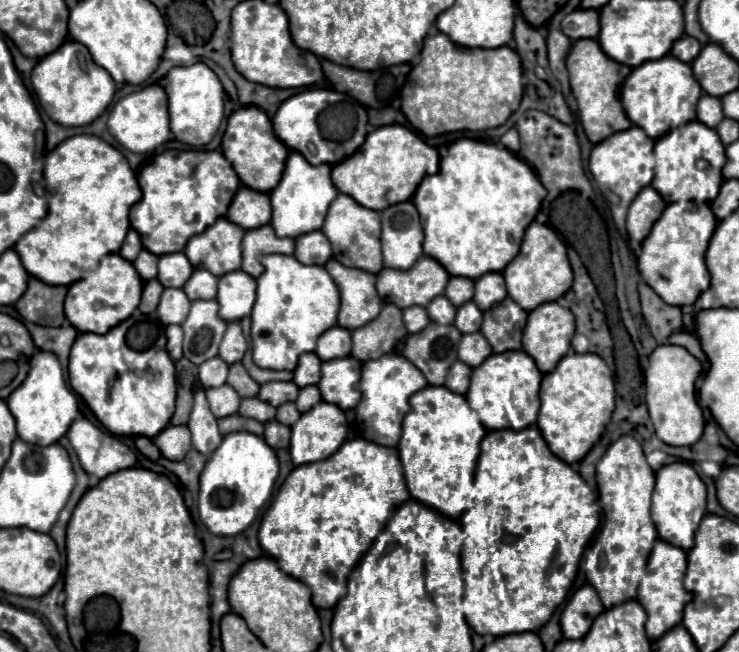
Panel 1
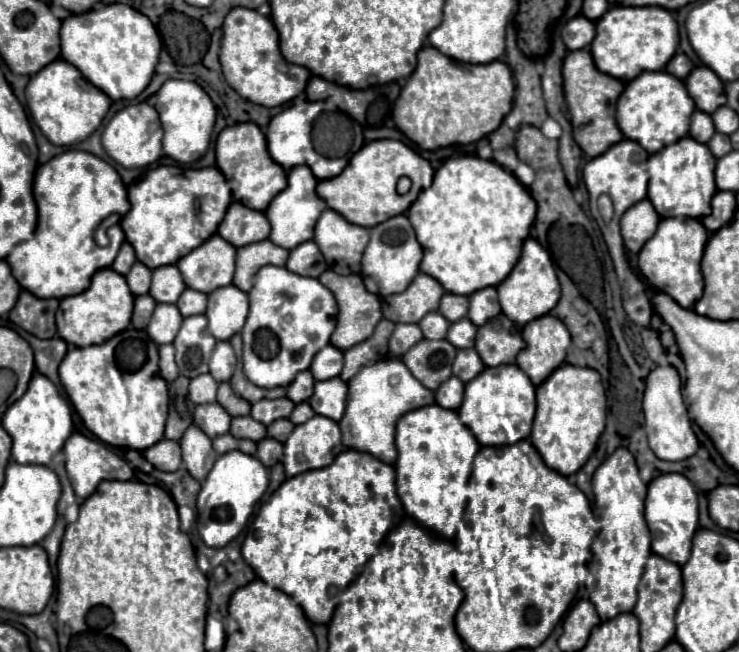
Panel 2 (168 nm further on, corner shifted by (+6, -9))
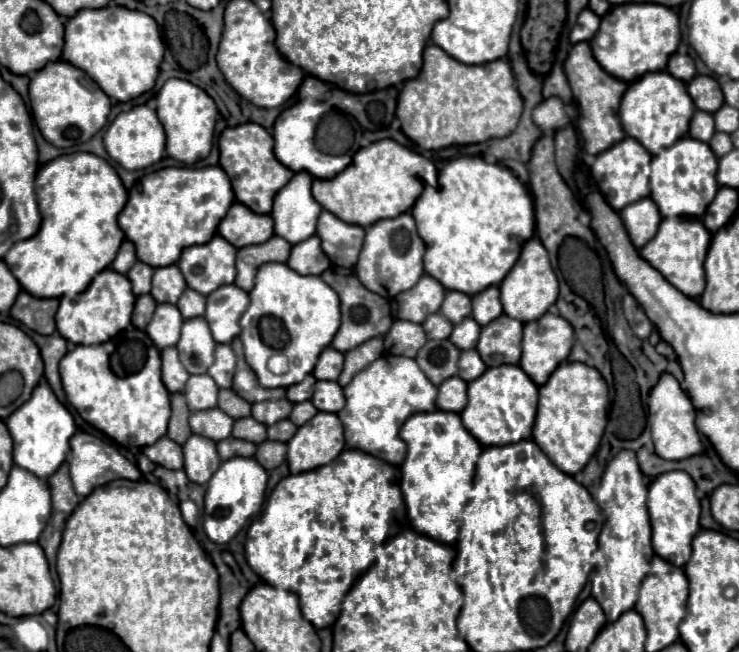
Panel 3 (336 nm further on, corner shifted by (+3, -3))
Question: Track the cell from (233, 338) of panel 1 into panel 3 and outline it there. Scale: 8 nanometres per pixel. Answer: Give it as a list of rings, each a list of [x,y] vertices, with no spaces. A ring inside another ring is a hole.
[[[219,344],[215,352],[215,362],[209,366],[207,372],[219,388],[231,388],[233,374],[235,374],[235,354],[229,344]]]

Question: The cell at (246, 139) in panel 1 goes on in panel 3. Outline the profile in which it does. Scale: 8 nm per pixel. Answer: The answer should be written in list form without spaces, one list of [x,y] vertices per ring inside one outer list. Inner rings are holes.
[[[255,122],[225,128],[219,136],[219,152],[219,166],[227,172],[235,198],[247,208],[253,208],[253,212],[269,214],[275,194],[293,178],[293,172],[273,156],[273,136]]]

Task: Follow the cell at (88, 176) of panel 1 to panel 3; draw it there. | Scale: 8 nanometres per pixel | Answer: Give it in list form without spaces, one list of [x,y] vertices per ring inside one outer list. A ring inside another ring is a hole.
[[[75,152],[59,156],[47,164],[43,164],[37,172],[35,192],[39,202],[39,212],[43,216],[41,228],[29,240],[21,240],[9,248],[3,256],[5,264],[13,276],[17,276],[21,288],[37,298],[61,298],[61,296],[77,296],[85,292],[97,272],[111,266],[125,234],[117,224],[117,216],[127,204],[127,190],[123,188],[117,172],[107,164],[107,160],[89,154],[89,152]]]

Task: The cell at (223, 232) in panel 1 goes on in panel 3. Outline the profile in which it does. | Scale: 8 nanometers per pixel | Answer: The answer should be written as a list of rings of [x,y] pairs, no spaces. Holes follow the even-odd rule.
[[[217,234],[209,244],[185,248],[177,266],[181,268],[187,286],[207,296],[223,284],[233,284],[237,276],[235,254],[237,248]]]

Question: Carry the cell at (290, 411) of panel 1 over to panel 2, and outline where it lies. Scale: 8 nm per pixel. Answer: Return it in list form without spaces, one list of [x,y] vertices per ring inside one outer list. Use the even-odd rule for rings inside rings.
[[[280,418],[268,426],[268,436],[278,442],[286,442],[286,438],[292,434],[292,430],[294,430],[294,424],[286,418]]]

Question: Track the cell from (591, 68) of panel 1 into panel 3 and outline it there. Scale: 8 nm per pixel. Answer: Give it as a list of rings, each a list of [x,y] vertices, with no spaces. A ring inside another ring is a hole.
[[[581,42],[575,44],[565,60],[565,74],[573,90],[573,104],[577,110],[577,126],[581,132],[581,142],[583,142],[583,150],[587,154],[599,154],[605,148],[611,148],[613,144],[617,144],[617,140],[625,138],[625,132],[621,128],[621,120],[617,116],[617,108],[621,102],[621,96],[627,88],[627,84],[623,80],[617,80],[613,76],[609,76],[593,58],[591,46],[589,42]]]

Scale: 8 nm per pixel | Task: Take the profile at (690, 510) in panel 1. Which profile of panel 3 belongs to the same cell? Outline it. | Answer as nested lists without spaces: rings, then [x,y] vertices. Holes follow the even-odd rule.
[[[673,470],[657,476],[649,486],[649,498],[647,508],[651,516],[651,528],[653,528],[653,550],[657,556],[667,560],[669,564],[677,564],[679,568],[687,564],[691,556],[691,540],[701,530],[699,528],[699,500],[695,496],[695,482],[687,472]]]

